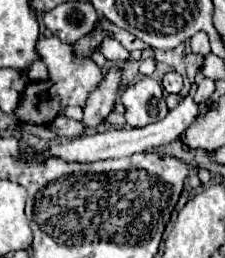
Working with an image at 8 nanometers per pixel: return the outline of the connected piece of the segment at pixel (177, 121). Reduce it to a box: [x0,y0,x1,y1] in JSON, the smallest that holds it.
[44,96,208,162]

